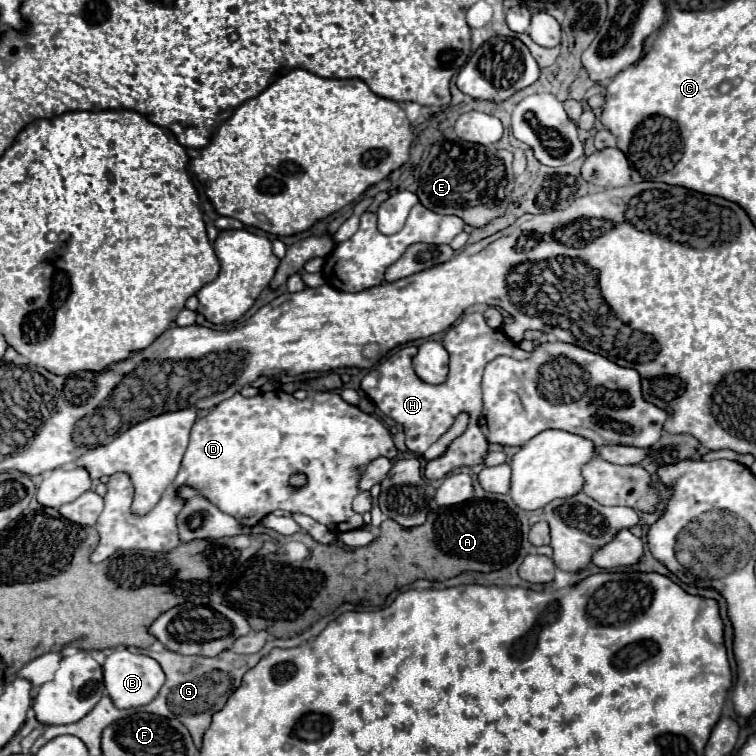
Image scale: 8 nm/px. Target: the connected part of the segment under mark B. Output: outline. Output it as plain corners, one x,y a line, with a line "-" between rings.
129,648
111,650
103,664
103,670
105,670
105,688
117,708
145,706
159,694
159,688
165,684
165,674
161,670
161,664
149,656
129,652

